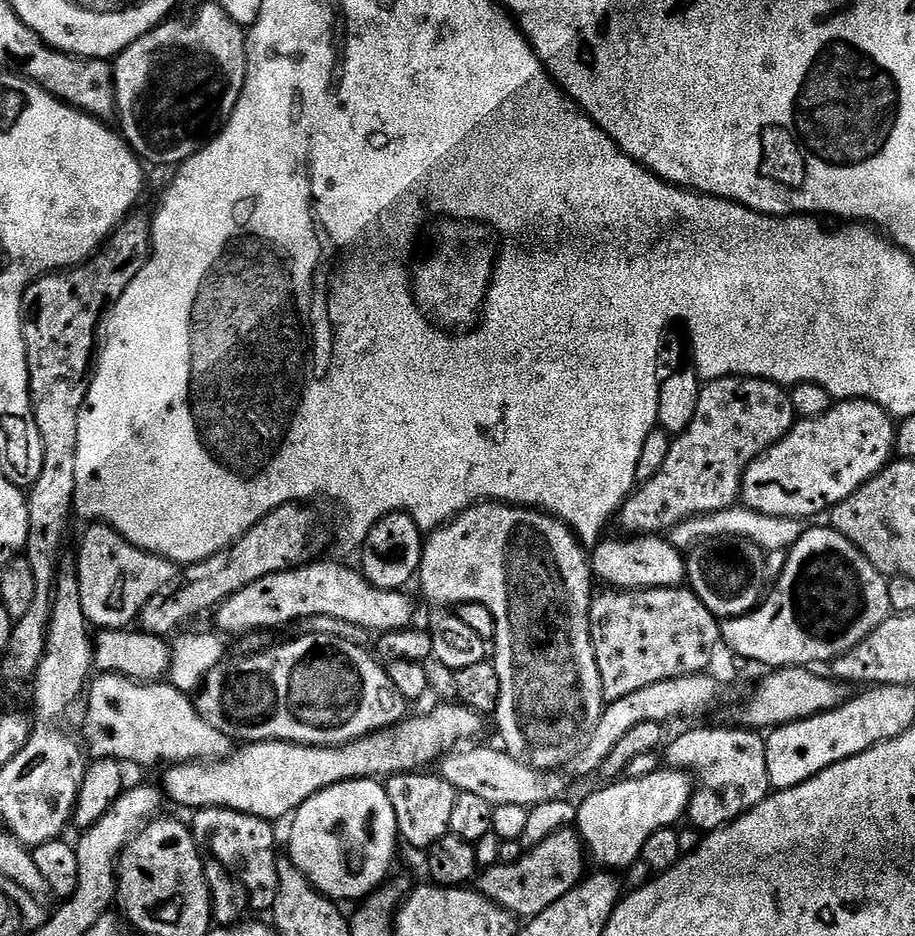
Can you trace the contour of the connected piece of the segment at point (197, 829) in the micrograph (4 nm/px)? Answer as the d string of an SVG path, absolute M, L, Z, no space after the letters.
M202 808L193 816L190 827L197 844L207 848L208 843L211 859L222 862L236 877L253 909L264 913L272 909L274 898L278 898L278 849L273 821L229 808Z

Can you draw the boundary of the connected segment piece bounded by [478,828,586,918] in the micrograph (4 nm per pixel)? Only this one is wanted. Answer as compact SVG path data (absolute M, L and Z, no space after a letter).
M564 828L558 834L546 838L537 848L529 848L518 862L499 862L485 867L478 876L478 890L488 900L507 908L517 918L536 917L547 907L554 906L562 894L569 892L586 875L584 869L586 847L579 832Z

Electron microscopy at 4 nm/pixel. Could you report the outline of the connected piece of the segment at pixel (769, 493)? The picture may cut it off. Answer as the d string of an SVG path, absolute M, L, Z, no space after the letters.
M868 400L833 403L822 418L793 424L773 448L746 470L740 484L743 507L782 518L811 518L850 498L893 459L897 425L885 408Z

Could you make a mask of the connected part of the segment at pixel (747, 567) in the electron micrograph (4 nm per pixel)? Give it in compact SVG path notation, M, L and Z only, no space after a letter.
M724 536L720 540L707 540L705 544L699 544L693 548L686 556L686 584L692 589L692 593L702 601L706 610L713 612L721 621L734 620L738 616L744 616L747 612L756 609L766 592L764 580L766 573L764 571L764 557L766 553L754 542L734 538L733 536Z

